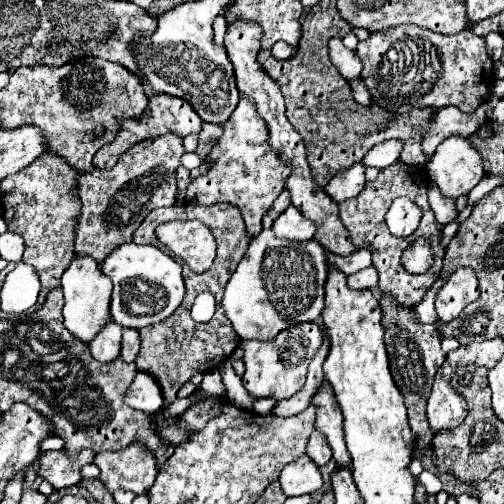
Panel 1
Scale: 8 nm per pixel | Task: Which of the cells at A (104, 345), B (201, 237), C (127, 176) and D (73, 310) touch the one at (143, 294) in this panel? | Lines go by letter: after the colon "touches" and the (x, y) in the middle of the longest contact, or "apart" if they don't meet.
A: touches (117, 323)
B: touches (168, 251)
C: touches (115, 248)
D: touches (111, 292)

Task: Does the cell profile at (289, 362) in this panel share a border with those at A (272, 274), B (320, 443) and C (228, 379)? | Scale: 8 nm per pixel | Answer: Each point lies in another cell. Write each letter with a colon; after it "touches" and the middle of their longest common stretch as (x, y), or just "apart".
A: touches (279, 332)
B: apart
C: touches (246, 389)

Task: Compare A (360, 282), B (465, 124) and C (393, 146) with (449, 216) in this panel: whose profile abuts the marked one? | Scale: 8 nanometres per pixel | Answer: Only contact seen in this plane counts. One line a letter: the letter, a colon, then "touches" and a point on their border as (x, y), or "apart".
A: apart
B: apart
C: apart

